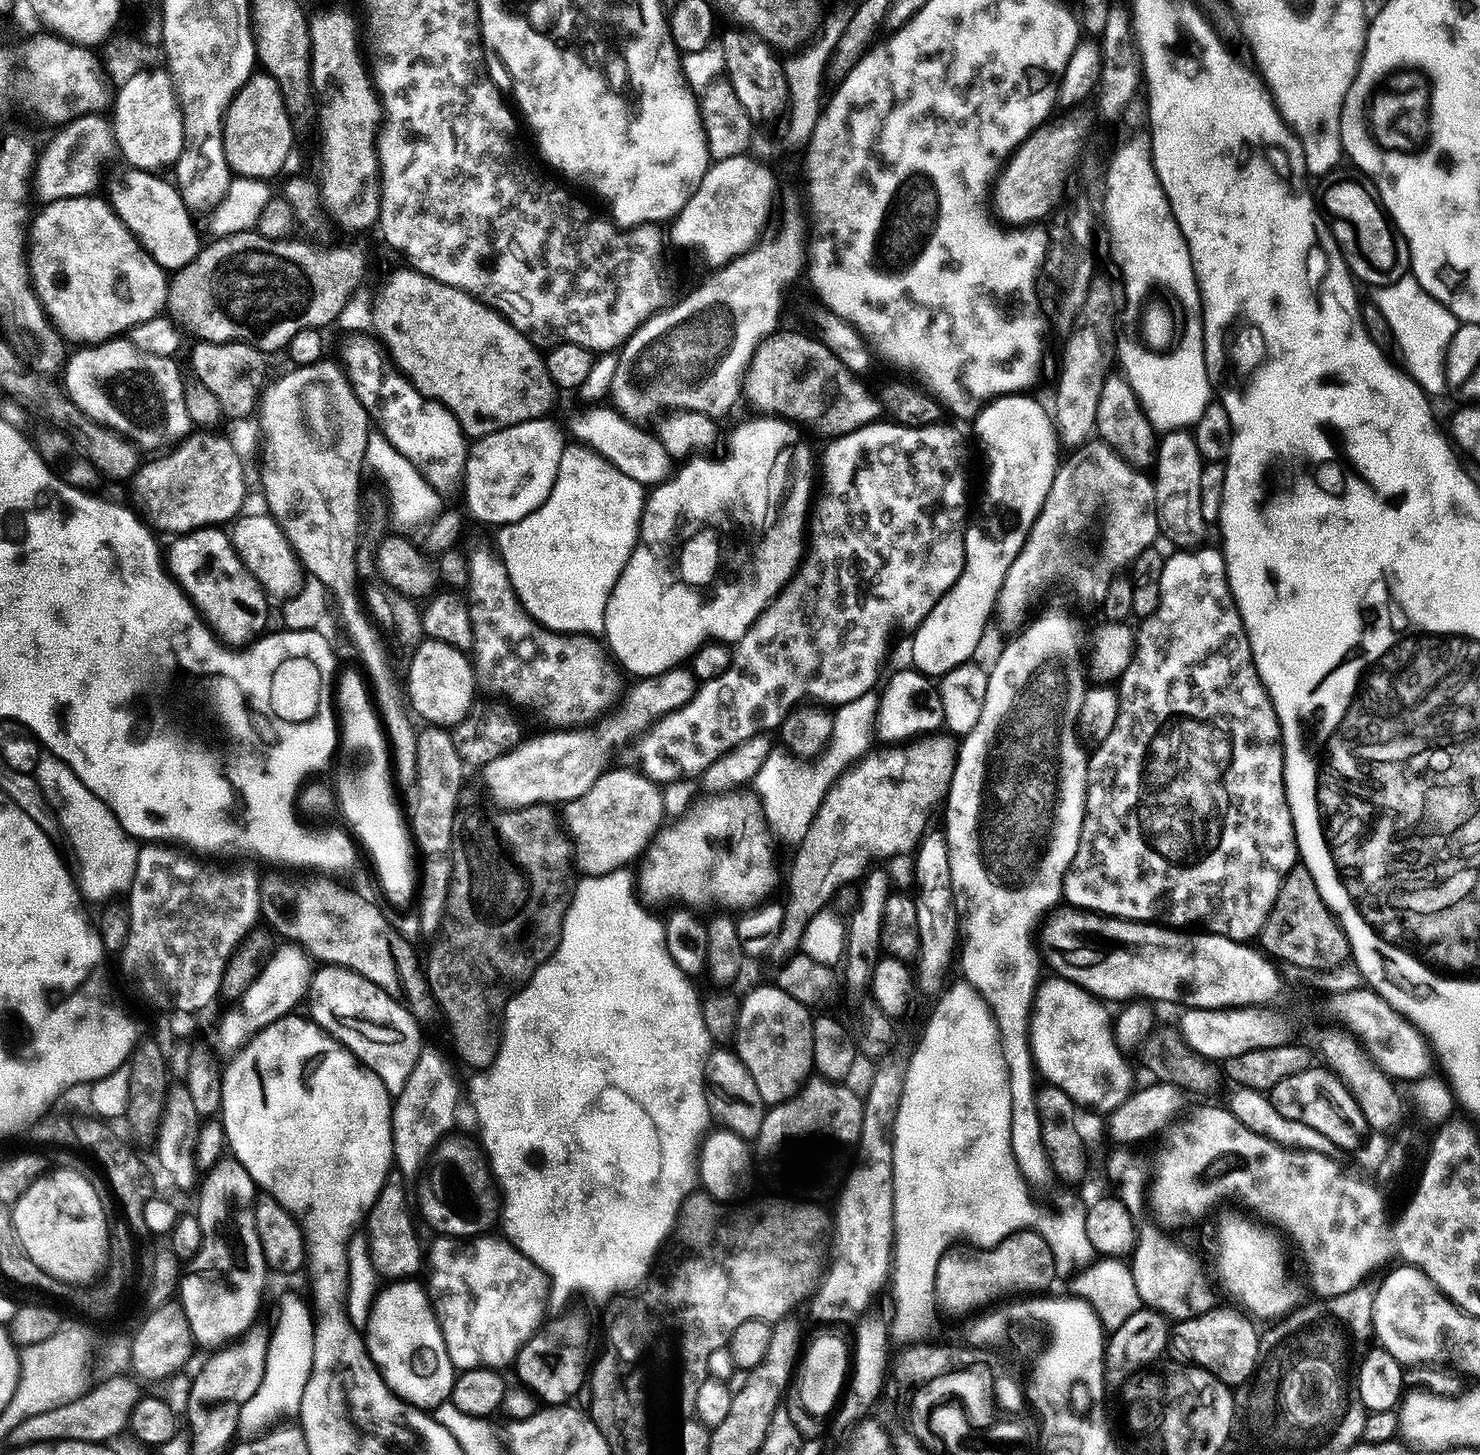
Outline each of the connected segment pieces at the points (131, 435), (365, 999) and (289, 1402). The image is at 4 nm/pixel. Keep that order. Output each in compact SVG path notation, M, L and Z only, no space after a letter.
M113 338L111 340L105 340L103 344L97 344L95 346L80 346L75 349L76 353L67 357L66 363L62 369L62 377L64 376L63 391L66 393L68 399L74 402L74 406L78 406L78 410L82 410L89 416L94 422L99 424L105 424L108 428L111 428L113 432L119 434L119 436L125 436L128 440L131 440L136 445L137 449L145 450L144 448L160 448L156 450L168 450L173 446L180 443L189 432L193 431L194 425L190 418L190 415L186 412L185 399L183 398L185 377L180 377L180 368L175 363L177 362L171 356L159 356L158 354L146 354L138 350L132 345L131 339L128 338Z
M324 964L312 973L306 1012L323 1032L329 1032L355 1054L356 1059L383 1082L388 1093L398 1093L406 1086L406 1078L410 1078L410 1070L414 1070L414 1062L418 1062L422 1051L421 1025L400 1000L390 998L386 990L354 970Z
M288 1292L280 1300L280 1309L276 1312L276 1325L271 1325L266 1350L266 1366L262 1374L262 1382L258 1382L258 1390L250 1394L247 1402L238 1409L238 1432L241 1437L255 1438L279 1425L283 1416L299 1413L302 1390L306 1390L306 1382L312 1369L314 1356L314 1332L312 1330L313 1315L309 1303L296 1292Z

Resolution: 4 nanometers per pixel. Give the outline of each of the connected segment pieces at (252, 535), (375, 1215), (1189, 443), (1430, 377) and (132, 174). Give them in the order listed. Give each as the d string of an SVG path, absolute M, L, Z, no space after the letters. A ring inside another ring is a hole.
M261 514L261 516L241 515L231 525L230 539L238 558L246 566L246 570L264 587L265 593L273 601L283 602L299 591L305 579L302 565L297 560L296 553L292 551L286 534L276 525L271 516L267 514Z
M389 1178L384 1181L382 1190L374 1202L374 1206L368 1211L366 1217L366 1237L368 1240L368 1256L373 1264L377 1277L385 1281L406 1280L417 1275L416 1271L422 1268L422 1248L420 1252L420 1240L416 1237L416 1228L412 1225L412 1216L408 1213L408 1204L410 1208L410 1196L404 1193L404 1188L395 1178Z
M1188 430L1163 433L1159 437L1154 461L1154 483L1156 486L1156 519L1163 539L1176 544L1177 549L1191 550L1203 545L1206 523L1202 518L1201 473L1205 461L1196 445L1195 435Z
M1411 274L1398 278L1398 282L1393 284L1377 287L1375 292L1374 303L1389 323L1394 348L1400 351L1408 375L1429 397L1442 395L1448 383L1444 359L1458 327L1456 315L1445 304L1435 300Z
M125 167L121 176L116 176L108 184L107 195L110 197L112 209L118 218L136 236L139 244L147 245L154 262L158 262L165 270L175 270L186 266L197 256L202 247L202 239L196 233L196 224L189 218L188 207L180 196L180 189L171 179L163 180L163 175L155 171ZM144 216L148 219L148 233L144 233ZM176 248L184 248L184 252L176 252Z

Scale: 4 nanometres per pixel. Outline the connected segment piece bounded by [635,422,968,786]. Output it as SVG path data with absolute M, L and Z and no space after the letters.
M873 422L864 425L863 428L848 432L844 436L837 436L831 441L832 444L824 452L824 461L820 464L820 497L815 497L814 503L810 508L810 519L806 524L806 551L803 553L802 559L799 561L795 568L795 572L792 575L792 579L785 584L775 598L773 598L771 604L761 612L758 619L746 630L746 634L741 640L735 641L734 651L732 654L732 665L726 670L726 674L718 674L718 678L713 680L705 680L699 685L694 694L694 698L690 702L686 702L686 706L682 706L678 710L674 710L670 714L660 717L660 719L653 721L646 731L635 741L636 744L636 756L640 759L640 765L638 765L639 771L643 775L647 776L649 780L655 780L657 784L661 786L667 786L672 784L675 780L680 780L683 776L696 776L699 777L707 770L710 765L718 759L722 754L726 754L734 746L738 746L738 742L746 742L746 738L751 736L758 736L767 733L769 730L779 729L780 723L783 722L785 716L792 711L793 708L797 707L801 703L800 700L803 696L813 696L813 701L819 702L824 706L839 706L842 704L850 703L851 700L859 698L860 695L864 695L867 692L873 691L877 686L876 679L879 678L880 672L882 673L882 665L885 663L885 659L890 649L890 639L888 635L891 634L895 628L908 628L907 630L914 630L916 627L923 622L926 618L926 614L930 614L930 610L943 598L944 595L951 590L954 586L954 582L958 582L958 578L962 574L962 566L964 565L964 529L965 520L964 515L968 512L968 472L964 469L964 463L968 460L968 444L964 441L964 436L956 428L951 428L950 425L944 424L945 422L937 422L932 424L922 425L918 428L909 428L906 425L900 425L893 422Z

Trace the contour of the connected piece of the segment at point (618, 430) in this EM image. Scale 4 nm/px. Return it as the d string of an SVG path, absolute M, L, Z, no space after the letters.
M592 406L572 422L572 432L579 443L594 449L628 478L650 488L663 483L671 475L674 460L655 433L648 433L637 423L625 419L610 406Z

